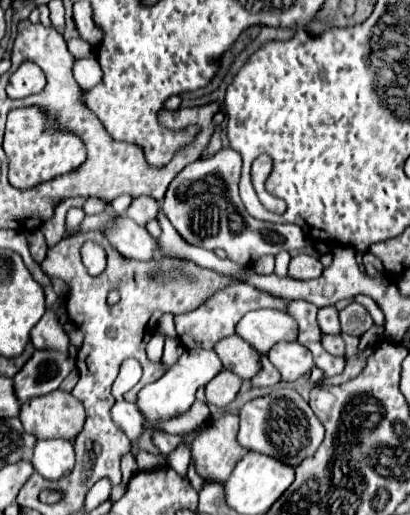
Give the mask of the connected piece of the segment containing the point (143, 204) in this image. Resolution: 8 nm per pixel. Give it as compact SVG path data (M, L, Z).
M136 197L132 201L132 205L128 207L126 215L130 219L134 219L138 225L146 225L150 219L154 219L158 215L158 209L160 209L160 203L152 197Z

